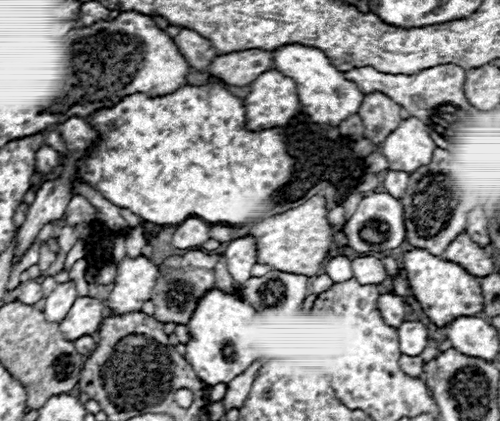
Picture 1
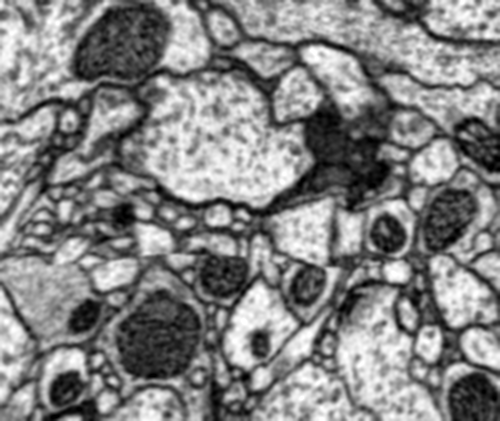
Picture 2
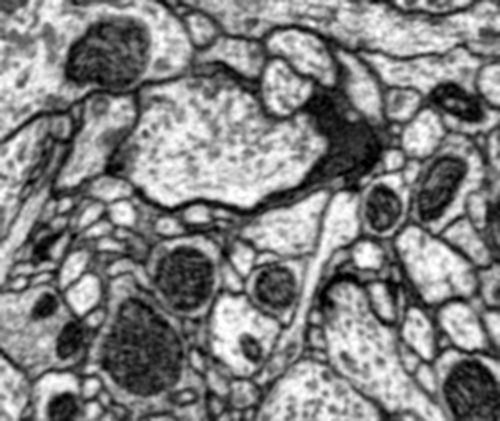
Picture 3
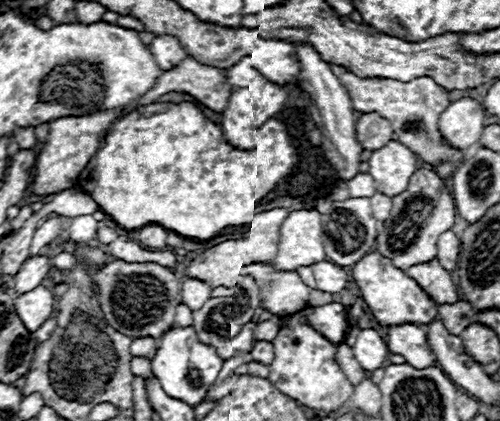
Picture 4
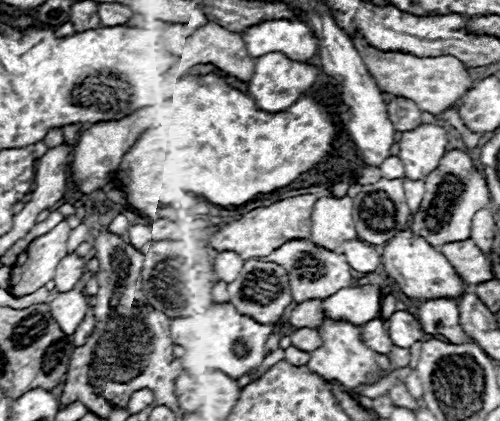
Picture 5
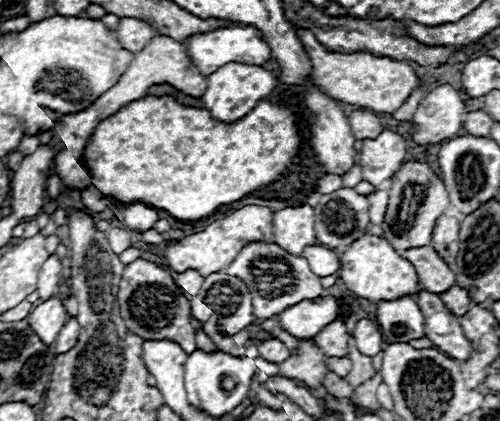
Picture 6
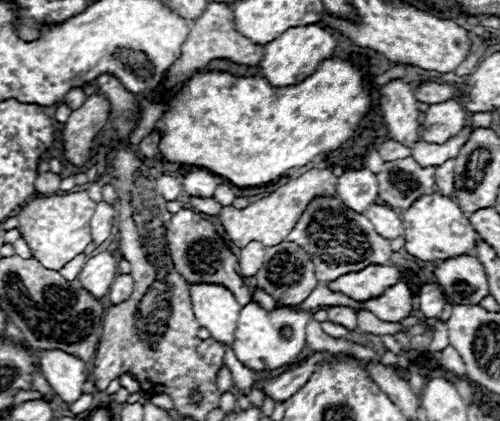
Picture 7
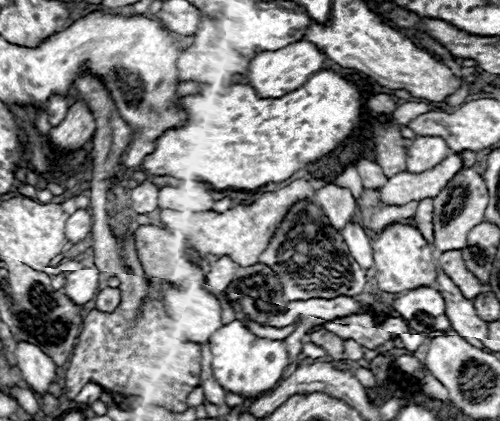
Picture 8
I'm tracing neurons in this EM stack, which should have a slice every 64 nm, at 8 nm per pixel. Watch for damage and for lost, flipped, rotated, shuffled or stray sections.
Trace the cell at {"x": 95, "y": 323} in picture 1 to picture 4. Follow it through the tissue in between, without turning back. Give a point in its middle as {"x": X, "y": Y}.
{"x": 34, "y": 309}

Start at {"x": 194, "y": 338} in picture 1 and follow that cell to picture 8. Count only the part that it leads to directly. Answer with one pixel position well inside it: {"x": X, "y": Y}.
{"x": 243, "y": 363}

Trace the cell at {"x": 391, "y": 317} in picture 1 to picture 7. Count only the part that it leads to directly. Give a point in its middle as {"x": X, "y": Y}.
{"x": 371, "y": 283}

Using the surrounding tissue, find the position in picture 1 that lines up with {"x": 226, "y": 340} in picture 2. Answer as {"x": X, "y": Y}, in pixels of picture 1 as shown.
{"x": 197, "y": 360}

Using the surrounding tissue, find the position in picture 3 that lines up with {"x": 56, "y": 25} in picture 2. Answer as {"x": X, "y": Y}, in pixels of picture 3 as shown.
{"x": 41, "y": 30}

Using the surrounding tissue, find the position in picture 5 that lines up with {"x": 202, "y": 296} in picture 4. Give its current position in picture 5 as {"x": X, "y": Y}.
{"x": 240, "y": 263}

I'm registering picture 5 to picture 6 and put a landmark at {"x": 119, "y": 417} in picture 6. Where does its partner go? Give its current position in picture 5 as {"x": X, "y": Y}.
{"x": 138, "y": 390}

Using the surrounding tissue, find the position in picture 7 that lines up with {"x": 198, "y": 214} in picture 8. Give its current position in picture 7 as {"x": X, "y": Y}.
{"x": 223, "y": 210}

